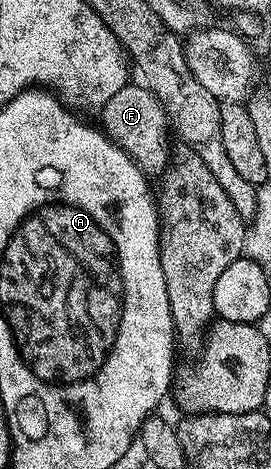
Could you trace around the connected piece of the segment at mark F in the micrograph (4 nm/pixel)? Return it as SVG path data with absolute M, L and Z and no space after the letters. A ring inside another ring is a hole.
M132 82L125 84L123 90L112 95L111 99L102 106L99 119L105 135L113 143L118 144L129 157L137 161L142 172L160 173L166 167L171 154L167 148L165 150L165 128L167 132L165 107L149 89L141 88Z

